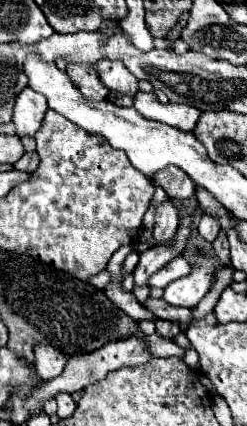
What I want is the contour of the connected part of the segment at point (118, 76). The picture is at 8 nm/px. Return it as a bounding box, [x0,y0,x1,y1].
[95,59,137,93]

